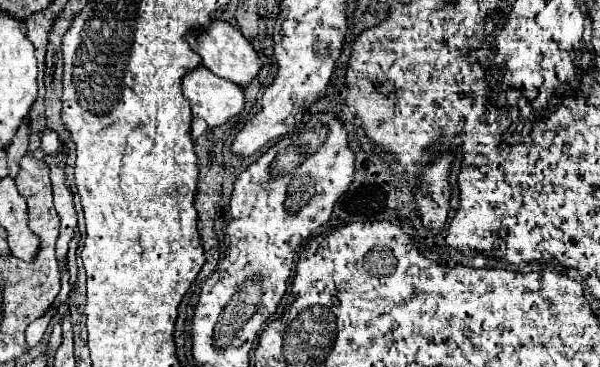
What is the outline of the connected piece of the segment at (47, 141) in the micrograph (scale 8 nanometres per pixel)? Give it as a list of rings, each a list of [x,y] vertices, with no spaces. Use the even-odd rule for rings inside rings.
[[[44,130],[42,132],[42,148],[46,154],[52,154],[56,148],[60,146],[60,140],[58,140],[58,134],[54,130]]]

